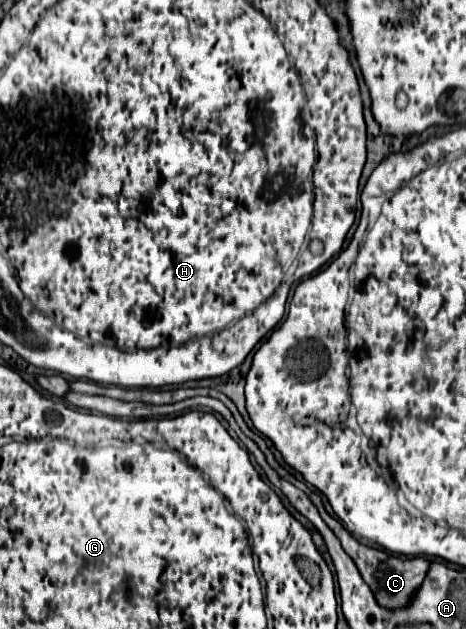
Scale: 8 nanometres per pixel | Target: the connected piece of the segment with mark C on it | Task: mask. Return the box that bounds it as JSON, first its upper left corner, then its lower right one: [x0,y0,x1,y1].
[286,475,430,611]

